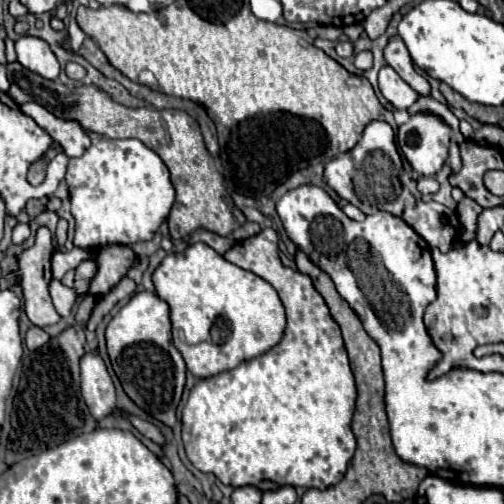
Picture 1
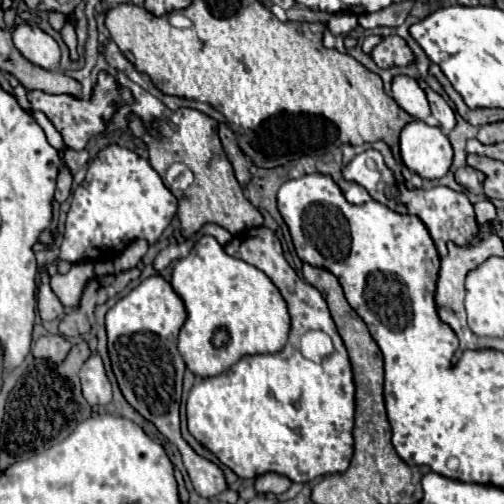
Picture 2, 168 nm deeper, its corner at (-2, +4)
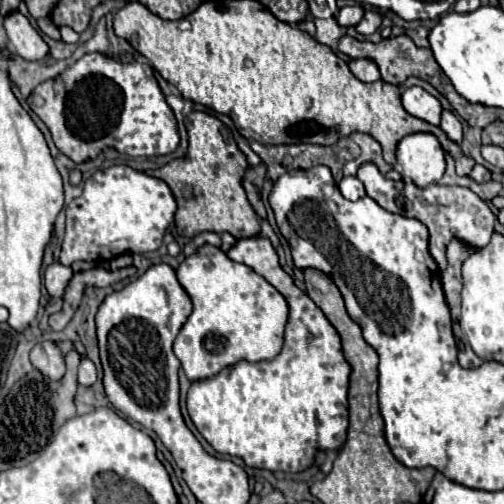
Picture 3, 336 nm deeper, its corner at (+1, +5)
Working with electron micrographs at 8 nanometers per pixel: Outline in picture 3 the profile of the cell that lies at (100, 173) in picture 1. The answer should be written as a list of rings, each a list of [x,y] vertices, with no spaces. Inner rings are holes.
[[[126,164],[110,166],[106,170],[94,172],[92,178],[84,182],[84,192],[80,198],[74,198],[66,208],[66,234],[62,240],[60,262],[64,266],[72,266],[76,260],[112,260],[120,254],[146,254],[158,250],[164,238],[168,224],[172,222],[176,212],[176,200],[166,182],[160,178],[152,178],[140,170],[134,170]]]

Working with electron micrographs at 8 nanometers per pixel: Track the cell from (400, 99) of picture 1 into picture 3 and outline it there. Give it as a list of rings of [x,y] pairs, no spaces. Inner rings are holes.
[[[412,86],[402,92],[402,106],[408,114],[420,120],[426,120],[434,126],[440,124],[440,112],[442,112],[440,102],[420,86]]]

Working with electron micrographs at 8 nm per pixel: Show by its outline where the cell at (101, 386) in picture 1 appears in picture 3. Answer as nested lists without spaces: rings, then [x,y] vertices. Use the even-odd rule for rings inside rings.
[[[82,358],[78,368],[78,384],[80,386],[94,386],[96,384],[96,366],[90,358]]]

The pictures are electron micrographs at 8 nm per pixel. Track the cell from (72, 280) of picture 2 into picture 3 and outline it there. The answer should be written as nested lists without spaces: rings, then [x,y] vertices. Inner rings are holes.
[[[54,262],[46,268],[44,272],[44,278],[46,278],[46,290],[52,298],[64,298],[64,292],[66,292],[66,286],[68,282],[72,280],[74,276],[74,270],[70,266],[64,266],[60,262]]]

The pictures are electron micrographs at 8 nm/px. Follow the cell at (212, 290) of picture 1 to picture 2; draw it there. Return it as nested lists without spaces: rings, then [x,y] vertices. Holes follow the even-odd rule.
[[[201,237],[191,253],[175,263],[171,285],[187,307],[179,353],[193,375],[215,377],[245,355],[277,353],[285,347],[289,313],[279,289],[257,267],[229,257],[213,237]]]

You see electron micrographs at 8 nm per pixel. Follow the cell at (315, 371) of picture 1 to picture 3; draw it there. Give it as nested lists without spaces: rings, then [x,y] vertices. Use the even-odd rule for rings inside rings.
[[[252,236],[238,240],[228,252],[234,262],[250,266],[254,272],[264,276],[288,302],[290,316],[286,324],[286,338],[282,352],[272,360],[262,362],[238,362],[224,368],[220,374],[192,382],[188,390],[188,414],[196,430],[204,440],[220,454],[238,456],[250,468],[266,468],[272,472],[304,472],[314,464],[318,450],[340,450],[348,436],[348,378],[350,366],[344,360],[340,336],[328,322],[324,312],[302,292],[294,280],[282,270],[278,254],[268,238]],[[308,334],[314,334],[314,342],[308,342]]]

